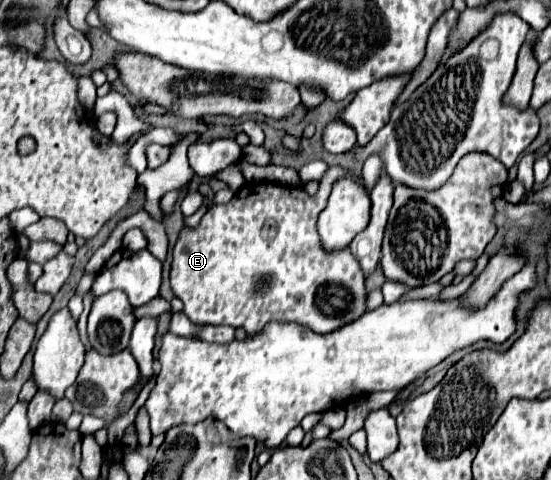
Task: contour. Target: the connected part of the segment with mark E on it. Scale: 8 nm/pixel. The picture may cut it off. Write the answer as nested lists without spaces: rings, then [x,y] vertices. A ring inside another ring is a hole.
[[[331,167],[325,177],[321,179],[321,187],[317,191],[317,195],[309,197],[307,193],[301,193],[299,195],[293,191],[293,187],[287,187],[287,185],[277,185],[277,183],[247,183],[245,187],[241,187],[235,197],[225,203],[225,205],[211,205],[207,209],[207,213],[203,215],[203,219],[199,221],[197,227],[183,227],[179,231],[179,237],[177,237],[177,243],[173,247],[173,263],[171,263],[171,289],[173,293],[183,301],[183,311],[185,315],[193,321],[193,323],[211,323],[211,325],[231,325],[231,327],[245,327],[247,333],[257,333],[261,331],[267,323],[271,321],[291,321],[291,323],[301,323],[309,329],[313,329],[315,333],[329,333],[329,331],[335,331],[337,327],[345,325],[345,323],[351,323],[355,321],[357,317],[361,317],[365,313],[365,279],[363,279],[363,271],[357,263],[357,259],[353,257],[349,247],[341,250],[334,251],[332,253],[325,253],[321,243],[319,243],[319,235],[317,235],[317,215],[325,209],[325,203],[327,203],[327,197],[331,193],[331,187],[337,179],[341,177],[353,177],[353,179],[359,179],[359,175],[355,175],[353,171],[345,169],[345,167]]]

